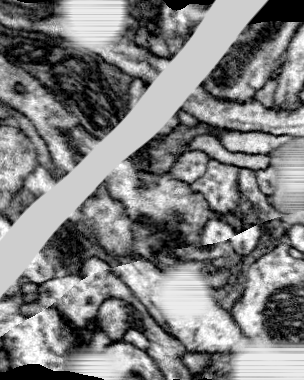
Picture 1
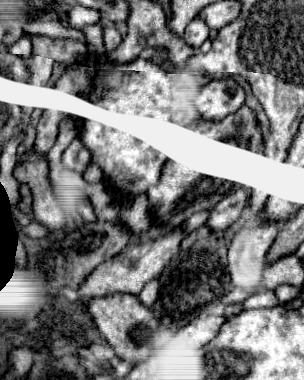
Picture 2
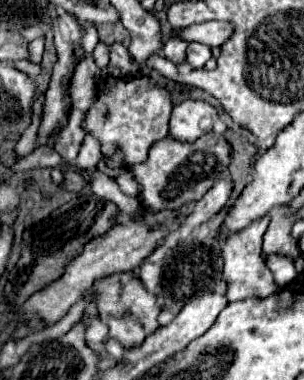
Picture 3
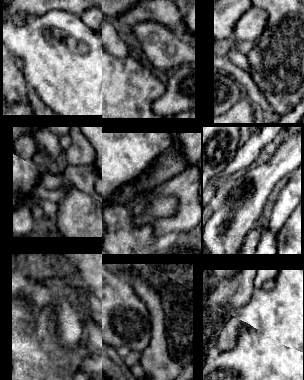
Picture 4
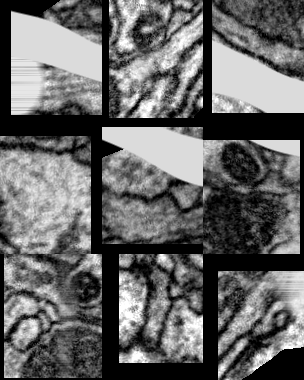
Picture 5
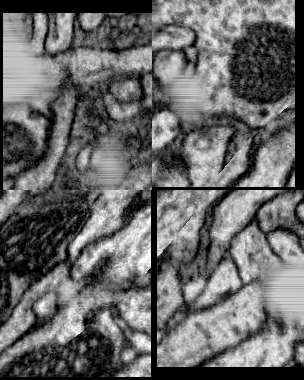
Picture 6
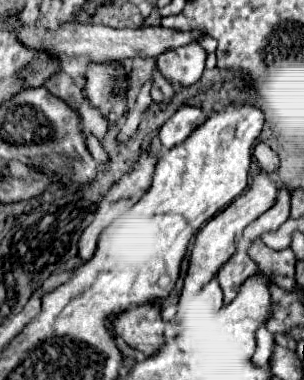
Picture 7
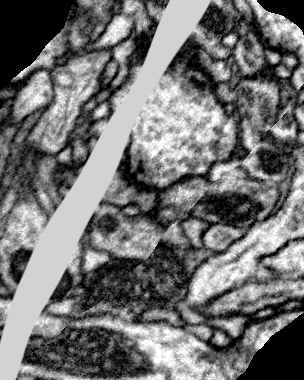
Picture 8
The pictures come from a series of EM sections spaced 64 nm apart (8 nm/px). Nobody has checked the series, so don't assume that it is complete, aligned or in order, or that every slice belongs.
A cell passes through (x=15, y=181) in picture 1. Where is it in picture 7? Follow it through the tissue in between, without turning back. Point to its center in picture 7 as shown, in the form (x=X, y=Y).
(x=142, y=327)

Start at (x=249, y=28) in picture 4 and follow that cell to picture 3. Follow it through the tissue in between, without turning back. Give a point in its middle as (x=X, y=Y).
(x=212, y=34)

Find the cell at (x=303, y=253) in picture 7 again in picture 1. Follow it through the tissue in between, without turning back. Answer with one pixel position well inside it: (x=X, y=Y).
(x=132, y=336)

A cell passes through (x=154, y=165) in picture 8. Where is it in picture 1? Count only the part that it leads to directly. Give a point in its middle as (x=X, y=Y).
(x=220, y=184)

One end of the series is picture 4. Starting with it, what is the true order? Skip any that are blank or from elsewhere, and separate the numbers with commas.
4, 5, 8, 2, 3, 1, 6, 7

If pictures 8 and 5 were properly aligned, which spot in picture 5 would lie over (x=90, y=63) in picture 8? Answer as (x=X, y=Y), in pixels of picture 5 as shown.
(x=143, y=222)

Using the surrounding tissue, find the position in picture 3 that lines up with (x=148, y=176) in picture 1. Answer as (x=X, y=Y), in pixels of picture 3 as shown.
(x=123, y=193)

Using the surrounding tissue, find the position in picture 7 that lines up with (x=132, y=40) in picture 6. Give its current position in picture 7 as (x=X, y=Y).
(x=147, y=21)

